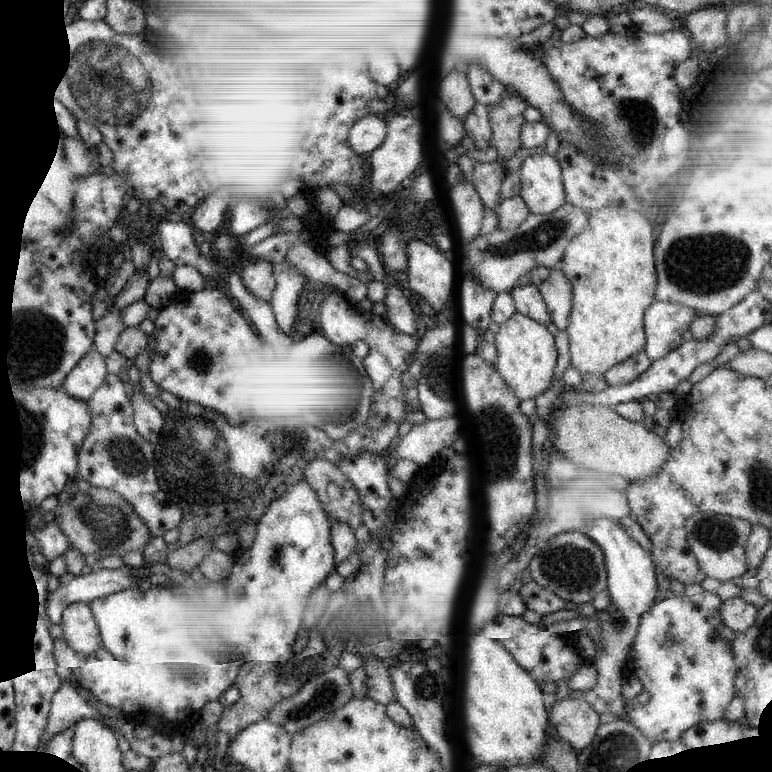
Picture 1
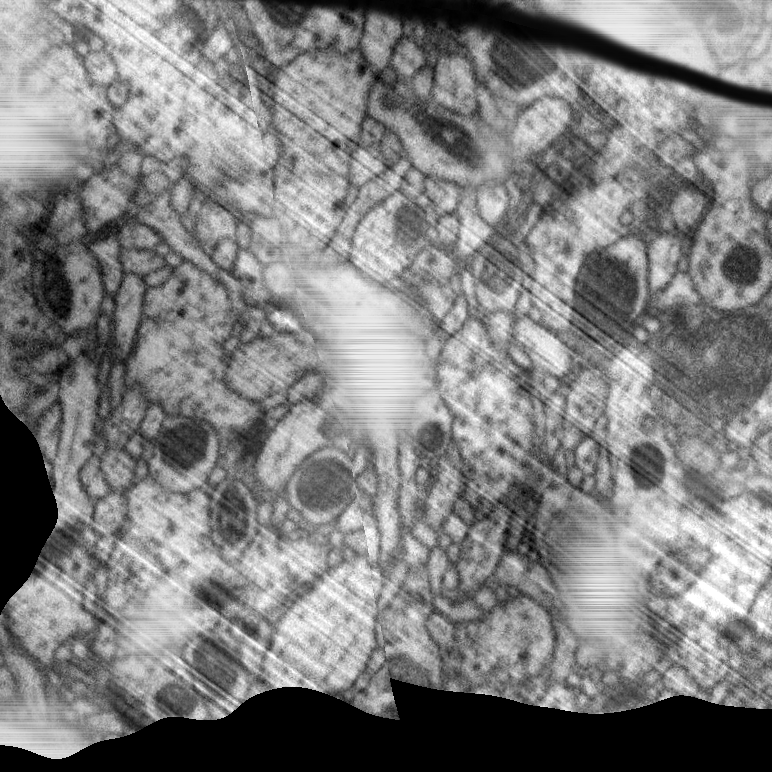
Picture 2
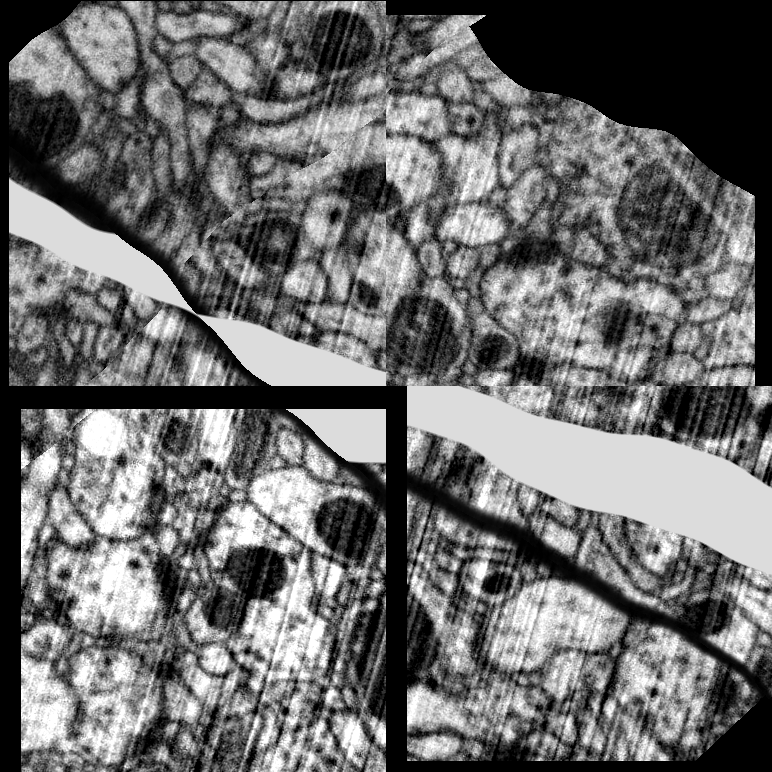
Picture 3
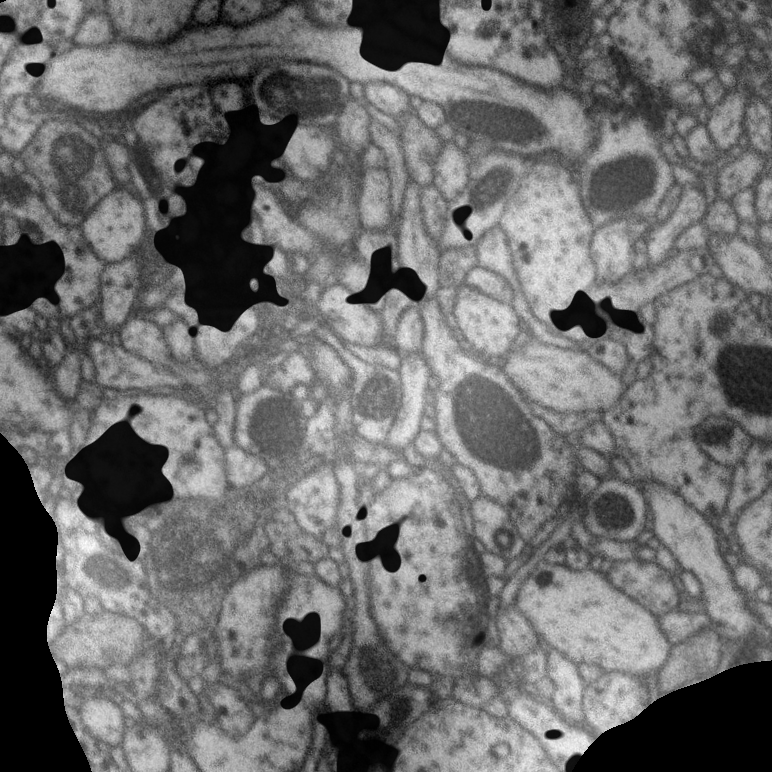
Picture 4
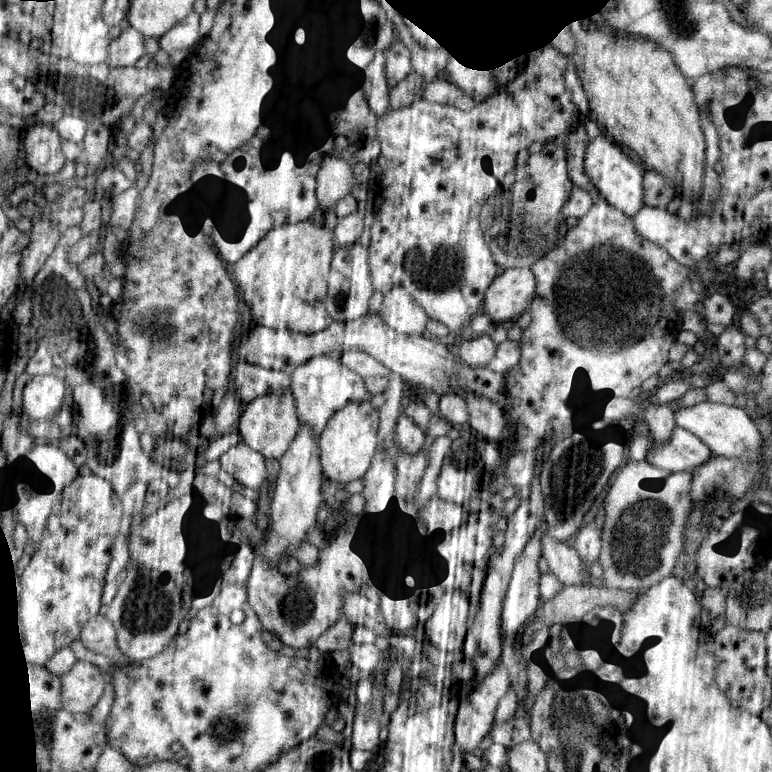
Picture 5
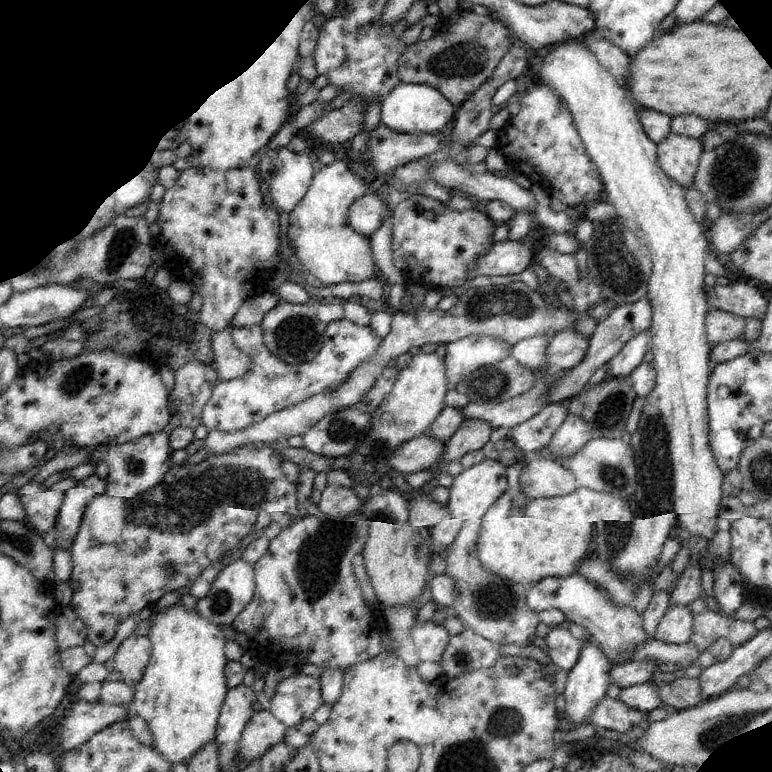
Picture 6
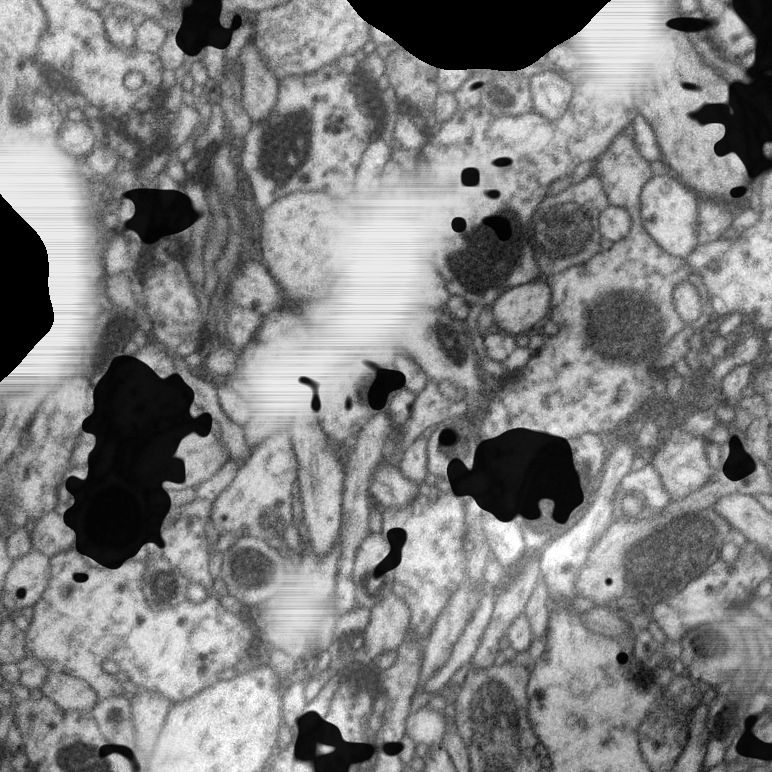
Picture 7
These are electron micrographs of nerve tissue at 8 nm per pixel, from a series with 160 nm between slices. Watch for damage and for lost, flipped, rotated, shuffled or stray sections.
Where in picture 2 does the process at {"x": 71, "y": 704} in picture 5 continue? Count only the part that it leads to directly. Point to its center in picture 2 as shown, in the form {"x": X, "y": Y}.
{"x": 110, "y": 514}

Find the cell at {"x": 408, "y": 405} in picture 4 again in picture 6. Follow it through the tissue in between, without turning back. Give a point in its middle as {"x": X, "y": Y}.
{"x": 415, "y": 455}

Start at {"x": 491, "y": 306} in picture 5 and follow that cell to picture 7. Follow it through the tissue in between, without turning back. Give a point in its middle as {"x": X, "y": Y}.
{"x": 519, "y": 311}

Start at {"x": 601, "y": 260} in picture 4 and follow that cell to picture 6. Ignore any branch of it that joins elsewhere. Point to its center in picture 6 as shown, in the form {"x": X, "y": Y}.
{"x": 616, "y": 630}

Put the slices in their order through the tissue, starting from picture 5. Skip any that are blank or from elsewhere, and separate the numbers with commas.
5, 7, 2, 1, 4, 6, 3

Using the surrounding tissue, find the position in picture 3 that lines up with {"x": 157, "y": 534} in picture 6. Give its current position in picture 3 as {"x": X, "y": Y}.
{"x": 428, "y": 649}

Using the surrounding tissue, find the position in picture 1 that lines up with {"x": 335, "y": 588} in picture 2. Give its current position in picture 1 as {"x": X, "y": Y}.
{"x": 494, "y": 664}

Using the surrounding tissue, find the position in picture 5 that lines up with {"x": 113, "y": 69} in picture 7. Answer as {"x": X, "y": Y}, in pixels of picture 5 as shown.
{"x": 51, "y": 168}

